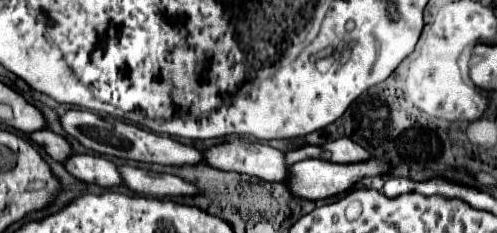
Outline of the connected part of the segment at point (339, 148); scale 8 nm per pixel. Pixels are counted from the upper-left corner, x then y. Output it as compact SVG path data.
M340 138L334 142L328 142L322 146L322 150L330 150L330 162L334 164L354 164L354 162L366 162L372 158L368 150L364 150L360 144L352 142L350 138Z

